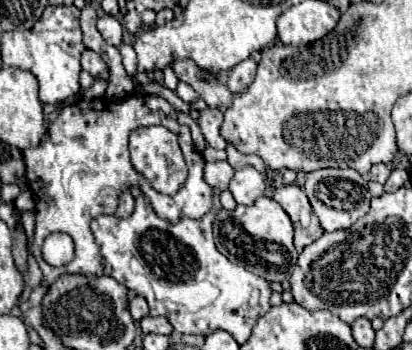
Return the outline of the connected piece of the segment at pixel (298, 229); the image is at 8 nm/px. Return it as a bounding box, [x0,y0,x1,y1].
[272,184,324,252]

